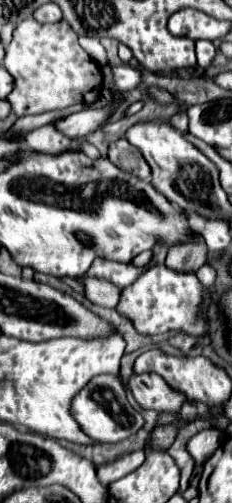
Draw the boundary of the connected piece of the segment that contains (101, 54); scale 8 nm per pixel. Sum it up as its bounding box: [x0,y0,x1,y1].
[79,35,108,88]

